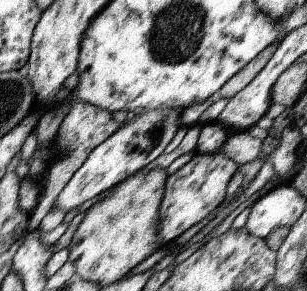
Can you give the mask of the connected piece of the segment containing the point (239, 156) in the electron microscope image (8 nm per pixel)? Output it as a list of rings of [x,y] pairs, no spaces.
[[[248,131],[230,133],[222,148],[222,154],[239,166],[254,161],[262,151],[262,140],[253,138]]]

